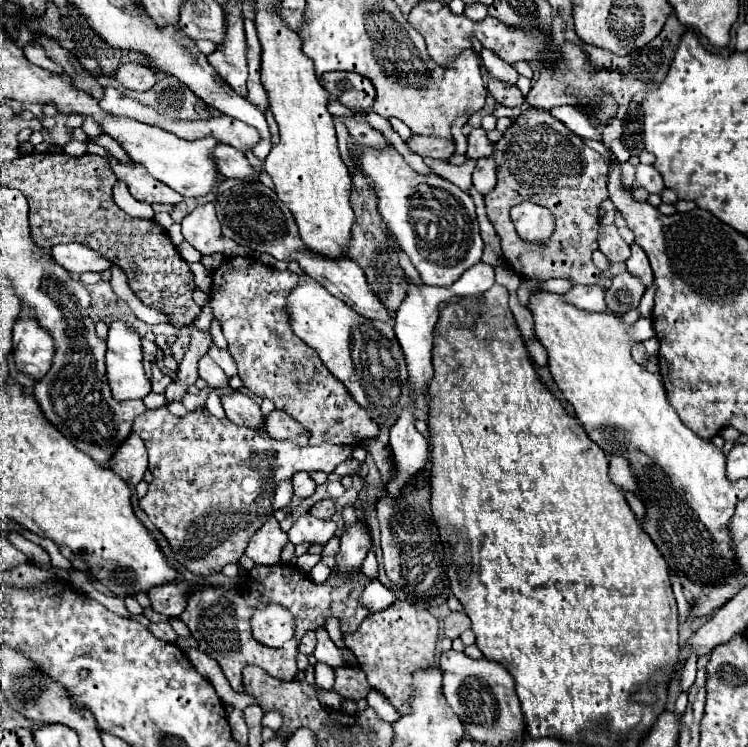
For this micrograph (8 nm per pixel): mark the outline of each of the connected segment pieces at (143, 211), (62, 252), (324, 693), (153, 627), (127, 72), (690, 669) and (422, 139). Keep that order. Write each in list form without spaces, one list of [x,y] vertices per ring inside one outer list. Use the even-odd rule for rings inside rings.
[[[117,182],[117,184],[115,184],[115,204],[119,204],[121,210],[125,210],[129,216],[147,218],[147,220],[155,216],[153,208],[151,208],[149,204],[137,202],[137,200],[129,194],[129,190],[127,190],[125,186],[119,186],[119,184],[123,184],[123,182]]]
[[[59,244],[51,250],[55,260],[73,274],[83,272],[103,272],[111,266],[109,260],[105,260],[101,254],[93,252],[91,248],[85,248],[81,244]]]
[[[323,689],[319,690],[318,698],[324,708],[333,711],[339,711],[344,701],[344,698],[336,692]]]
[[[161,622],[161,624],[149,624],[149,630],[159,638],[159,640],[165,640],[165,642],[177,642],[177,632],[173,630],[173,626],[169,622]]]
[[[123,64],[119,66],[115,78],[129,90],[149,90],[157,78],[155,72],[143,64]]]
[[[691,654],[681,672],[681,690],[689,690],[689,686],[695,682],[695,670],[697,670],[697,656]]]
[[[413,136],[407,142],[409,150],[419,156],[431,156],[431,158],[449,158],[455,152],[455,144],[451,140],[441,140],[433,136]]]

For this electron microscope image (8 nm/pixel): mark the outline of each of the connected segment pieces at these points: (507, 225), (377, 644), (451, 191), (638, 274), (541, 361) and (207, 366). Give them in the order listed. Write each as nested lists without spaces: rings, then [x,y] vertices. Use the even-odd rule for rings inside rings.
[[[529,106],[503,132],[501,140],[495,142],[493,160],[497,164],[497,186],[485,196],[485,208],[487,208],[487,218],[491,220],[495,232],[501,238],[501,250],[503,250],[505,264],[517,274],[531,278],[531,280],[563,278],[573,284],[597,284],[601,280],[601,272],[591,262],[591,254],[593,250],[597,250],[599,206],[603,200],[607,200],[607,174],[609,174],[609,166],[601,158],[601,154],[589,148],[583,142],[583,138],[573,134],[561,120],[553,118],[549,110]],[[521,200],[543,204],[545,208],[551,210],[555,218],[555,230],[545,244],[527,242],[517,234],[509,218],[509,208],[519,204]]]
[[[395,600],[389,608],[369,614],[357,632],[343,636],[343,642],[355,654],[359,668],[367,674],[369,686],[381,692],[397,712],[409,712],[405,704],[409,696],[409,676],[413,668],[435,660],[437,630],[439,622],[427,610],[419,610],[405,600]]]
[[[349,136],[347,146],[357,154],[361,172],[373,182],[373,190],[379,200],[377,208],[389,232],[411,258],[425,284],[449,288],[465,270],[481,260],[483,240],[479,234],[475,204],[467,192],[439,176],[417,174],[393,144],[379,150],[357,146]]]
[[[631,244],[631,256],[625,264],[627,264],[627,272],[633,274],[635,278],[639,278],[647,288],[653,284],[653,272],[649,268],[649,260],[637,244]]]
[[[533,336],[533,338],[525,340],[525,346],[527,346],[527,350],[529,350],[531,358],[533,358],[539,366],[547,366],[549,356],[547,356],[547,350],[545,350],[545,346],[539,342],[539,338],[537,338],[537,336]]]
[[[203,356],[199,360],[199,376],[215,390],[227,390],[229,388],[229,376],[217,364],[213,364],[211,356]]]

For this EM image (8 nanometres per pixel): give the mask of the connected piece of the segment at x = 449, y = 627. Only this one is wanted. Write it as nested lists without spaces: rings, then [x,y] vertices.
[[[451,612],[445,620],[443,620],[443,632],[447,638],[455,640],[459,638],[461,632],[465,632],[471,626],[471,620],[465,612]]]

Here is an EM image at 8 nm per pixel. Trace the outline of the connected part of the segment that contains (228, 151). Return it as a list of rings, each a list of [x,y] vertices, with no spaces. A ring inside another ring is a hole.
[[[219,144],[217,152],[213,152],[213,156],[217,156],[217,168],[221,168],[221,176],[225,176],[225,178],[259,180],[259,176],[261,176],[261,170],[251,166],[247,156],[239,150],[235,150],[233,146]]]

